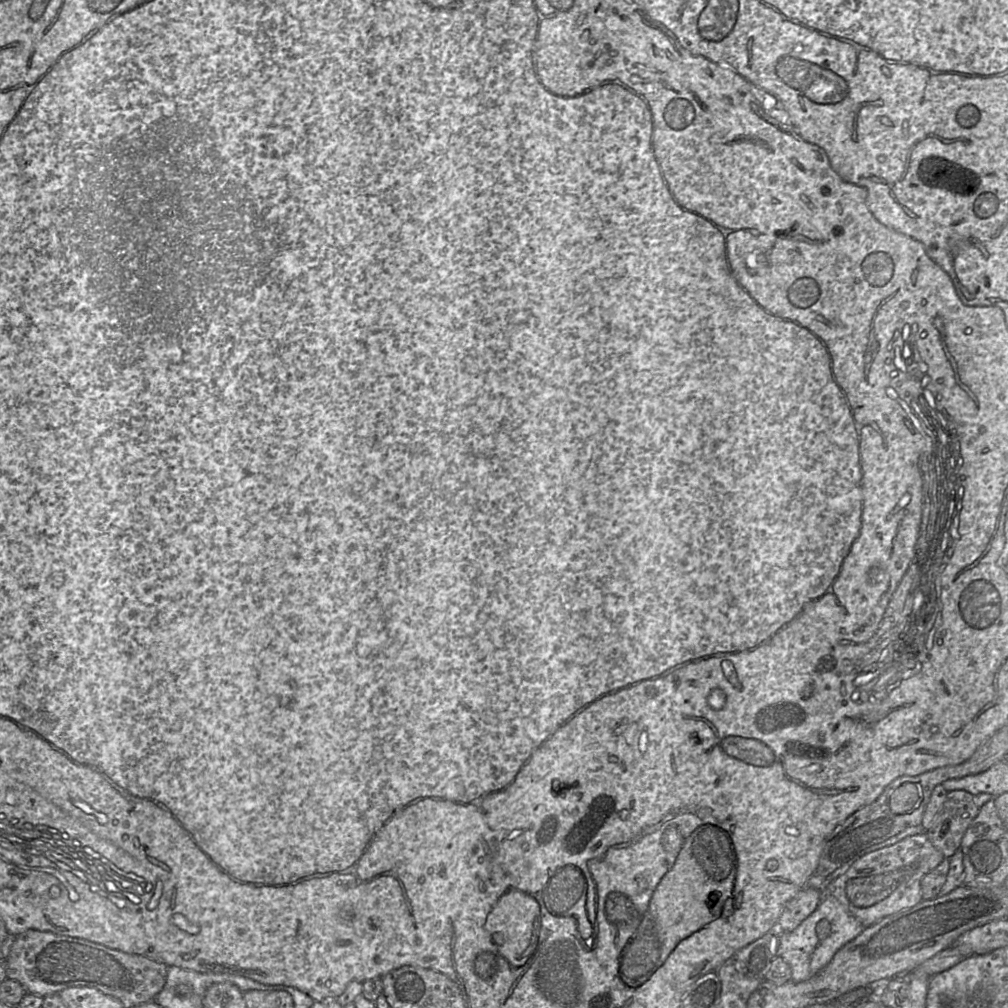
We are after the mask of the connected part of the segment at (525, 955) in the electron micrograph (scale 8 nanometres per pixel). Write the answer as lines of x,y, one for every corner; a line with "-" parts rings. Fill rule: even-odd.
514,889
507,891
498,899
484,924
499,953
513,967
523,966
533,956
537,948
540,927
538,902
532,896

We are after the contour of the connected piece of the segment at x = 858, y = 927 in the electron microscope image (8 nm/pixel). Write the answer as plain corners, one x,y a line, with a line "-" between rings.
823,894
817,908
796,929
779,933
777,955
789,964
791,981
806,981
822,970
835,953
856,938
864,928
834,896

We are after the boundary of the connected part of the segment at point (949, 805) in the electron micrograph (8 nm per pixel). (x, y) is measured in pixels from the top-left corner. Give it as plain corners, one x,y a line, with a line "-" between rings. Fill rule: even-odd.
965,790
947,793
929,829
925,830
930,842
950,858
961,845
962,838
979,812
974,796

